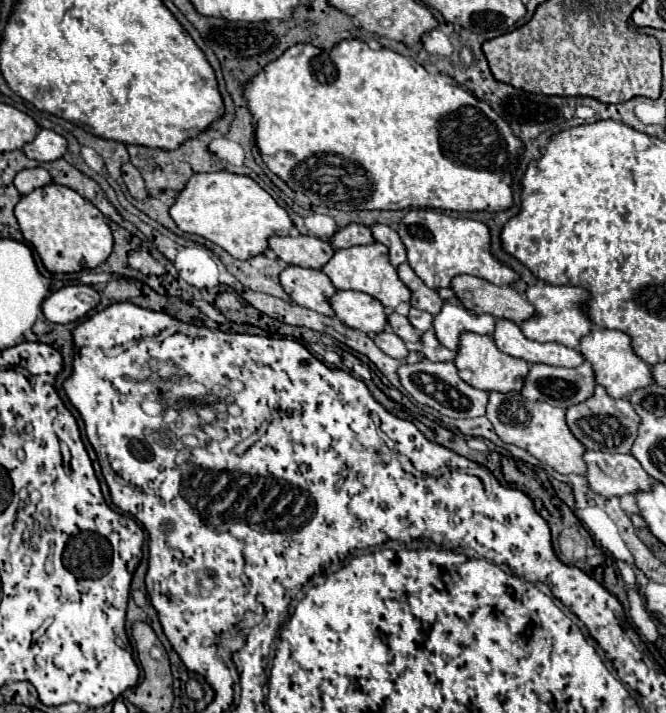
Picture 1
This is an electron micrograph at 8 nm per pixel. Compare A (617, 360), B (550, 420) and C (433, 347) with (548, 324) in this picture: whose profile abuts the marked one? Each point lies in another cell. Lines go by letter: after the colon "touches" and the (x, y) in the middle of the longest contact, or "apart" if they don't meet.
A: touches (582, 337)
B: apart
C: apart

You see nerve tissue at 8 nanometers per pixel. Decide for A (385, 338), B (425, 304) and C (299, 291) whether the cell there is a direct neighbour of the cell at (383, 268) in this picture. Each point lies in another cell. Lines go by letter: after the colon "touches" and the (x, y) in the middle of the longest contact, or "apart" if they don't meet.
A: apart
B: touches (403, 283)
C: touches (328, 279)

